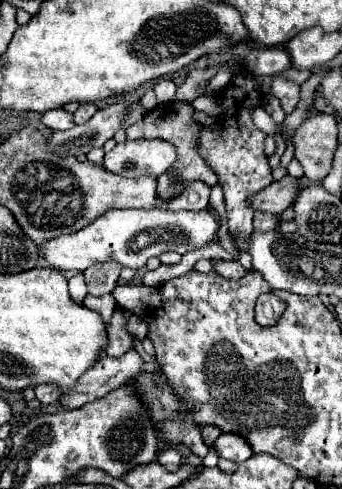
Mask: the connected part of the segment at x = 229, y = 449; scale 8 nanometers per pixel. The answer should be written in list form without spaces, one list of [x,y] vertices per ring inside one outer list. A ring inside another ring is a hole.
[[[227,432],[227,434],[221,434],[217,440],[215,440],[215,448],[219,452],[221,458],[227,458],[231,462],[245,462],[247,458],[253,456],[251,452],[251,446],[247,444],[247,440],[243,440],[243,436],[235,436],[233,432]]]

